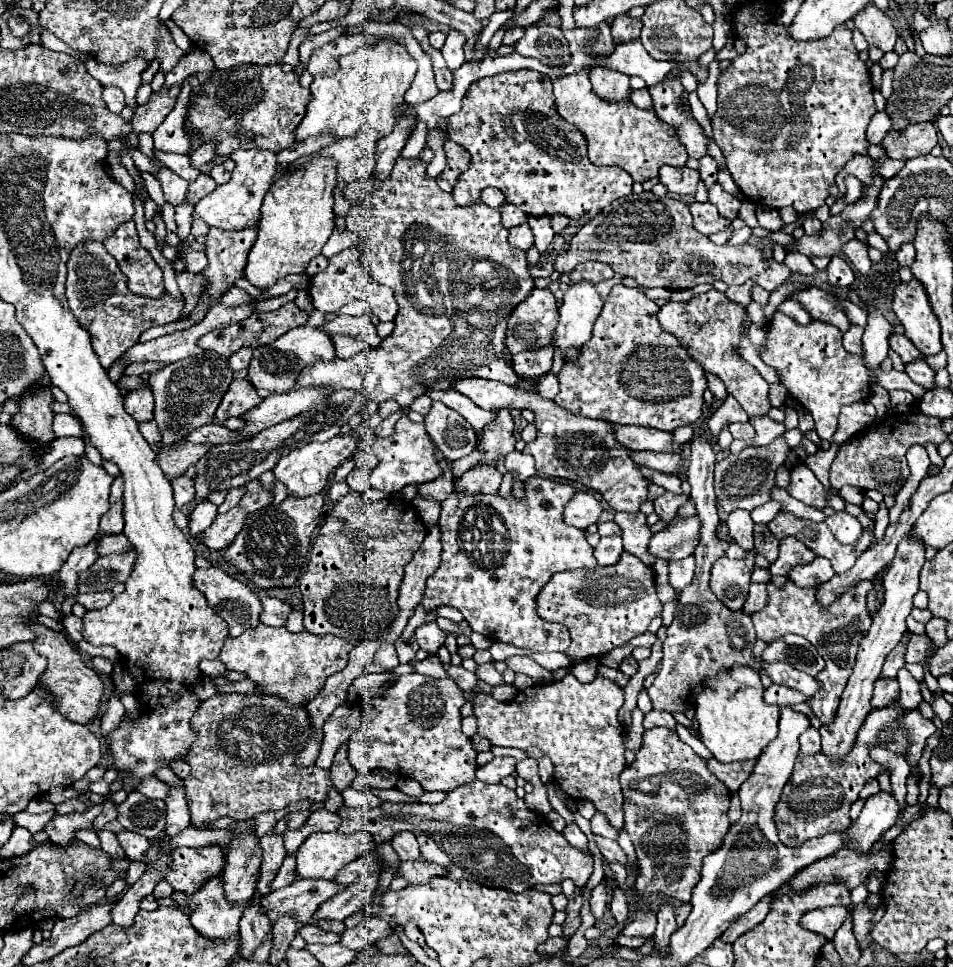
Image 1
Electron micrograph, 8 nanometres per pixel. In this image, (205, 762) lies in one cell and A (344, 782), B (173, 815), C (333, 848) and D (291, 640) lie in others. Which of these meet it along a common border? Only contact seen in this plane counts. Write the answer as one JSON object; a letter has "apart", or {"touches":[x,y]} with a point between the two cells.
{"A":{"touches":[330,778]},"B":{"touches":[188,807]},"C":"apart","D":{"touches":[282,700]}}

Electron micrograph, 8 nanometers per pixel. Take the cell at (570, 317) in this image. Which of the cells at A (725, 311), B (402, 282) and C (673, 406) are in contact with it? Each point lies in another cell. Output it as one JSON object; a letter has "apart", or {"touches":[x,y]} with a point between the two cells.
{"A":"apart","B":"apart","C":{"touches":[590,336]}}

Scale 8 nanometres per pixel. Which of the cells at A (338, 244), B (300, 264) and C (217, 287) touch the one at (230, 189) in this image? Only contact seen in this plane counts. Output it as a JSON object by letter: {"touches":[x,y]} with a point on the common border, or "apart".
{"A":"apart","B":{"touches":[264,198]},"C":{"touches":[233,229]}}

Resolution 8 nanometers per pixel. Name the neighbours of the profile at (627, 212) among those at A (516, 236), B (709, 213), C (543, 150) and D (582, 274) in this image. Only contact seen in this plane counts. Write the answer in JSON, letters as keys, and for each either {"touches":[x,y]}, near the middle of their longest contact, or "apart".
{"A":"apart","B":{"touches":[692,223]},"C":{"touches":[605,207]},"D":{"touches":[591,260]}}

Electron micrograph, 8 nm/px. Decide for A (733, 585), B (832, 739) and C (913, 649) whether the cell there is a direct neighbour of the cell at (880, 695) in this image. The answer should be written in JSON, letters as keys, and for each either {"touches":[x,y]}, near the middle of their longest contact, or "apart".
{"A":"apart","B":{"touches":[872,693]},"C":"apart"}

